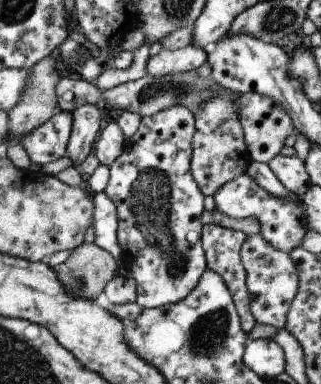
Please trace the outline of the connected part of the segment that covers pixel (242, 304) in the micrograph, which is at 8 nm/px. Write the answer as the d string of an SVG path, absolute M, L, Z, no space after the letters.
M205 224L202 229L202 242L206 250L208 269L219 273L219 277L225 282L226 288L230 290L239 321L241 322L241 329L244 334L247 334L253 329L255 321L249 311L249 300L245 287L245 270L241 265L239 255L241 244L245 241L245 238L246 235L243 232L223 228L219 225Z

